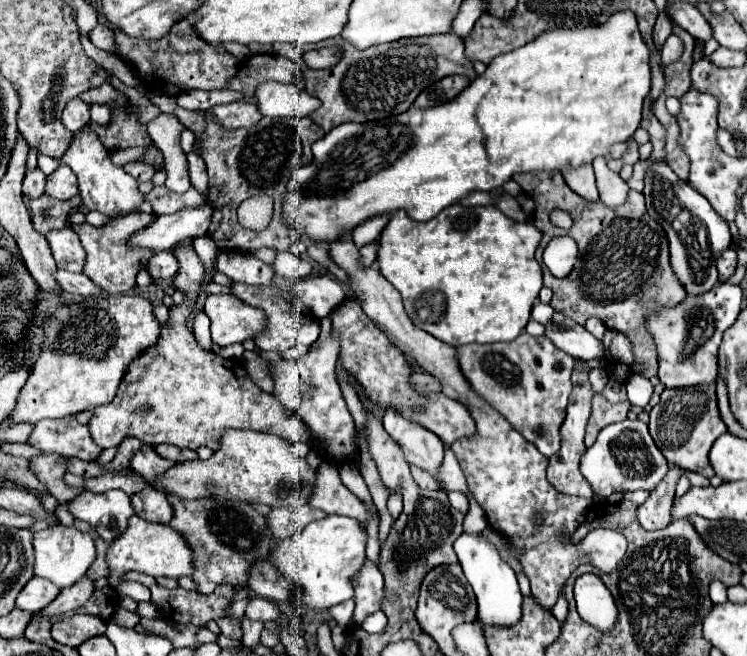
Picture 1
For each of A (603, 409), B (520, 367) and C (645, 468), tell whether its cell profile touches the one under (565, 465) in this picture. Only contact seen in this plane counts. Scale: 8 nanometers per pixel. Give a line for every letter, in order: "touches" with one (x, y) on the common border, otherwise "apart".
A: touches (587, 421)
B: touches (565, 414)
C: touches (585, 477)

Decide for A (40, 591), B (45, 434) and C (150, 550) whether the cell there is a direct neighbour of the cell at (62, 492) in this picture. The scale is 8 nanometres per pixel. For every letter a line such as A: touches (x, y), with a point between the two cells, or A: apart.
A: apart
B: touches (56, 453)
C: apart

